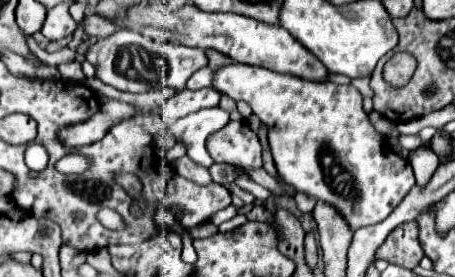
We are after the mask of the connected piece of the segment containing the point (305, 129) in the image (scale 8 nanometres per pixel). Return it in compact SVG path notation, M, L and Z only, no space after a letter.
M229 64L217 70L215 88L233 100L245 100L253 108L253 114L269 128L269 146L279 176L297 192L305 192L321 202L333 204L337 210L341 210L353 230L385 220L415 186L411 164L397 156L387 146L385 138L373 128L361 106L363 98L353 86L309 82L291 74L271 72L267 68Z

